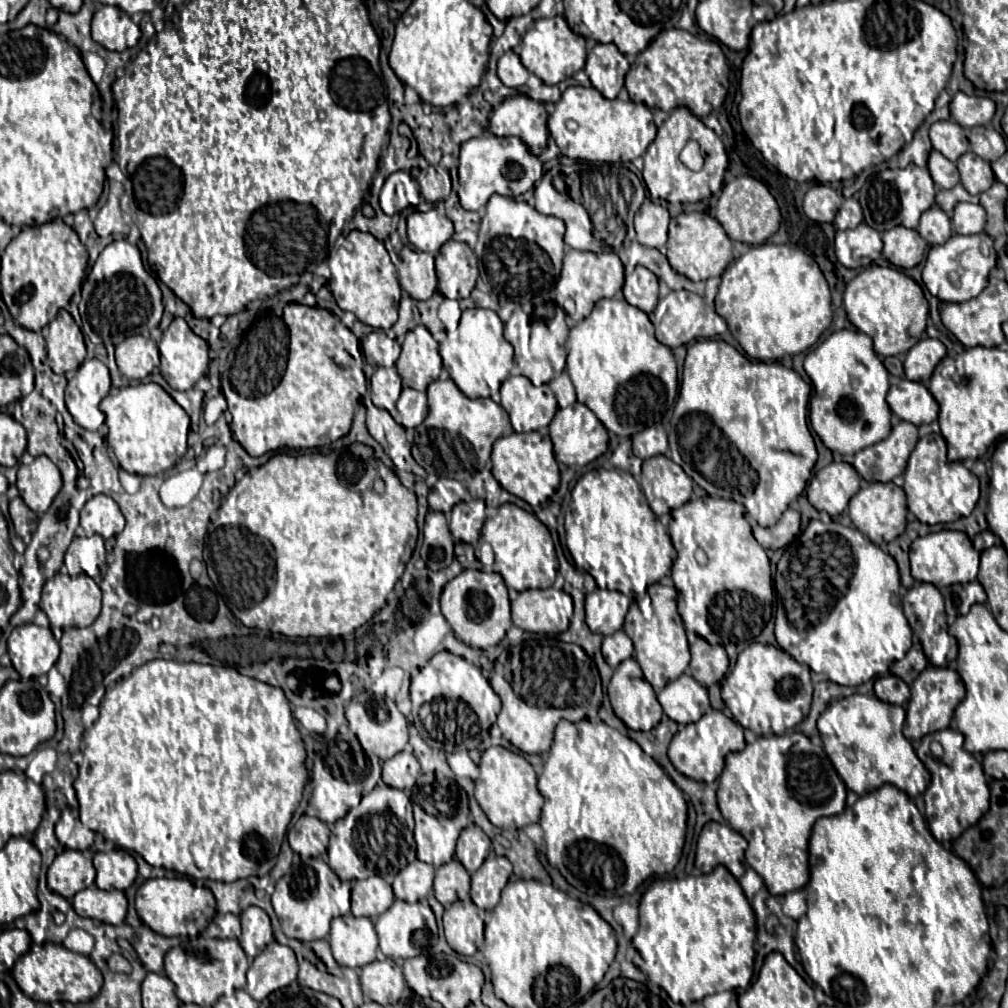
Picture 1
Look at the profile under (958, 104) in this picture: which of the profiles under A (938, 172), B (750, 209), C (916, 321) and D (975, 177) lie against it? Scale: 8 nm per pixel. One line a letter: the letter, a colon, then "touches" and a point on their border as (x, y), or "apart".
A: apart
B: apart
C: apart
D: apart

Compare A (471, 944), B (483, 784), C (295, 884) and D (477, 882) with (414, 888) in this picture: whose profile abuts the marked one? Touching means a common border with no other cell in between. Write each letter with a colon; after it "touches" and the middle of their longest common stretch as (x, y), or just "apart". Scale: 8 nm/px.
A: apart
B: apart
C: apart
D: apart

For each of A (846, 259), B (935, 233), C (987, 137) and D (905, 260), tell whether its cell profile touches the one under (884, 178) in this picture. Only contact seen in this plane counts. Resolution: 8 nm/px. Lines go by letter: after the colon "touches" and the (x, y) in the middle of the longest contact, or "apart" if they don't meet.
A: touches (872, 227)
B: touches (922, 213)
C: apart
D: touches (899, 227)

